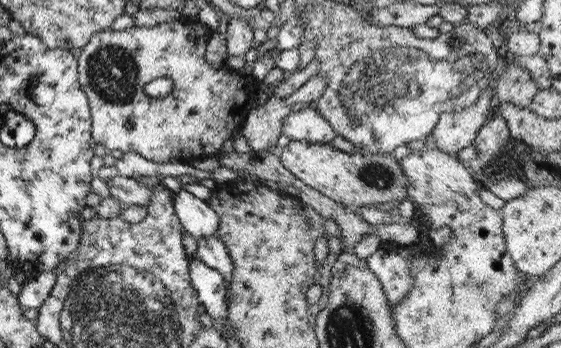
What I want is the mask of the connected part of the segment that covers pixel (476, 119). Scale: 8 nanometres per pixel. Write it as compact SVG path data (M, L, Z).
M493 78L483 88L483 92L472 106L467 106L456 113L440 113L432 132L436 148L450 156L457 156L459 150L473 142L478 129L486 122L486 116L494 110L492 84Z

